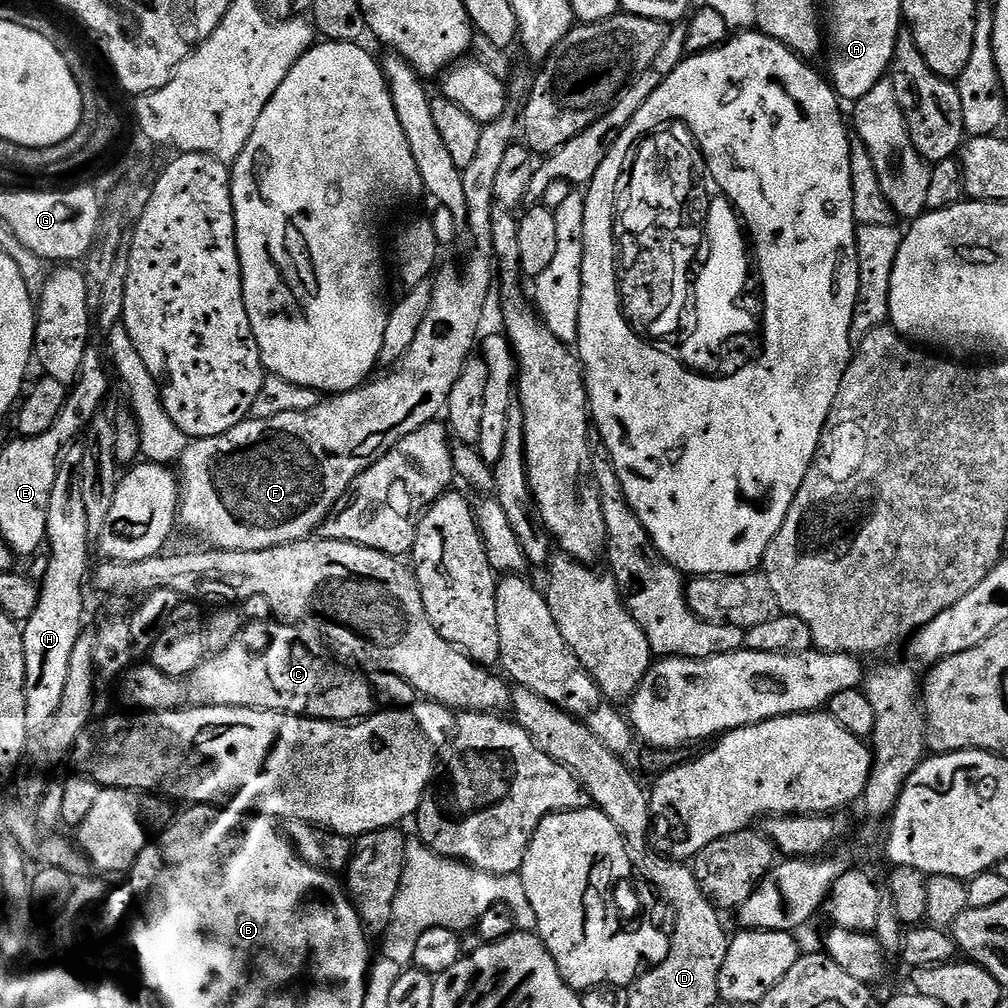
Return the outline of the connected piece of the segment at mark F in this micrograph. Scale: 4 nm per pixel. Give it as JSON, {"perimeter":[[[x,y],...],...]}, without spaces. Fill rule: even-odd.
{"perimeter":[[[512,114],[499,116],[494,122],[483,125],[480,133],[482,134],[482,139],[478,141],[476,156],[470,162],[470,166],[462,169],[462,187],[464,187],[466,193],[466,214],[468,215],[468,225],[470,226],[470,240],[471,243],[476,243],[476,249],[473,250],[472,257],[465,262],[464,269],[462,269],[461,272],[456,268],[441,267],[439,271],[435,273],[430,310],[426,310],[426,319],[423,320],[422,326],[418,329],[418,335],[414,338],[414,346],[410,346],[410,350],[406,350],[406,358],[402,358],[399,364],[395,365],[395,367],[389,371],[392,372],[389,376],[384,376],[381,380],[373,379],[371,382],[354,389],[353,392],[337,392],[329,395],[327,398],[321,399],[320,403],[313,406],[310,410],[274,414],[274,418],[266,418],[265,420],[257,420],[255,418],[243,420],[238,426],[226,430],[226,434],[218,434],[217,436],[202,438],[201,440],[192,440],[187,450],[182,453],[178,461],[178,479],[180,482],[178,520],[181,525],[185,524],[194,535],[201,536],[206,542],[205,545],[213,548],[221,548],[222,550],[270,550],[274,546],[286,546],[290,542],[309,539],[309,537],[319,529],[320,525],[324,523],[324,519],[331,514],[337,502],[344,497],[346,490],[354,482],[354,478],[358,478],[358,474],[362,474],[367,468],[374,466],[374,462],[378,462],[378,458],[382,458],[382,454],[386,454],[391,450],[399,440],[406,438],[406,434],[414,434],[414,430],[418,430],[418,426],[426,426],[431,420],[437,419],[437,417],[447,409],[448,395],[452,389],[453,377],[462,374],[464,363],[469,360],[473,355],[474,349],[477,347],[478,337],[481,335],[480,323],[484,320],[484,307],[488,304],[488,291],[490,291],[491,288],[493,291],[494,288],[492,211],[498,206],[494,198],[494,185],[496,185],[496,176],[500,172],[506,150],[510,150],[510,146],[517,143],[517,117],[515,120]],[[451,356],[452,369],[450,372],[453,377],[450,375],[450,372],[448,376],[447,368],[448,359],[450,359]]]}

